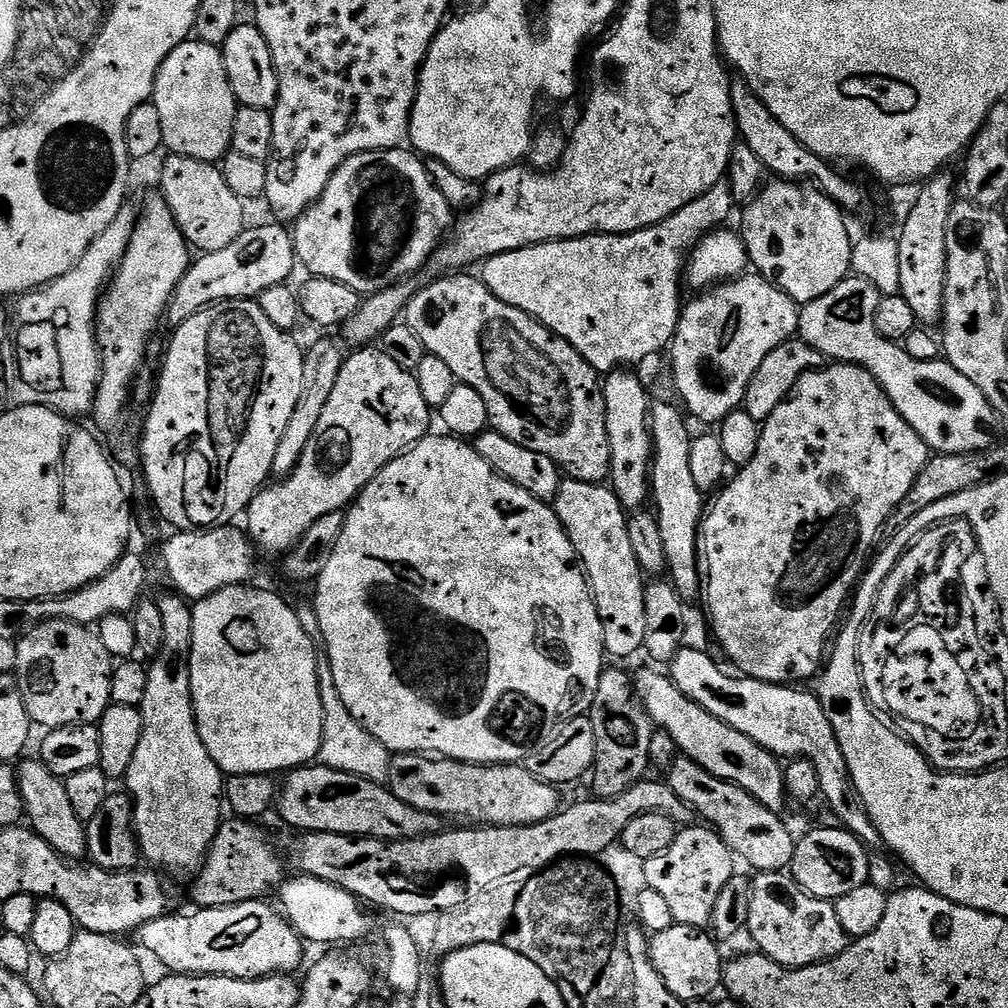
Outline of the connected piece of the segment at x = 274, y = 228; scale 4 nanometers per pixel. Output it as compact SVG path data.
M283 223L260 224L257 228L245 227L244 233L226 250L205 252L189 263L182 282L176 287L171 302L168 303L166 320L175 326L194 318L203 308L213 304L223 304L226 300L256 300L270 286L288 284L292 271L298 268L296 244L292 232Z

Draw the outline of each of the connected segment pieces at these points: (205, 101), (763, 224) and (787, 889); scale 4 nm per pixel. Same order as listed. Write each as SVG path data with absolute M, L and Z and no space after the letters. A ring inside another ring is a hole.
M189 38L162 62L156 75L151 103L162 118L164 148L171 155L216 164L232 147L236 95L228 81L224 53L217 45Z
M773 179L765 183L760 193L752 199L751 204L743 209L744 221L738 227L739 235L744 241L744 250L757 273L766 280L778 285L791 300L803 306L830 294L849 275L852 267L852 245L854 237L848 233L845 213L839 204L835 204L819 188L804 182Z
M787 871L783 872L762 872L752 880L752 893L750 894L750 918L748 919L747 935L752 935L752 940L757 944L759 951L763 955L768 956L774 962L781 964L783 968L805 968L806 966L814 966L815 964L823 964L825 960L833 960L838 954L842 954L848 949L850 937L846 934L846 930L842 930L842 922L838 922L838 914L836 913L836 905L830 900L819 900L810 894L806 894L806 890L802 890L797 886L795 880Z

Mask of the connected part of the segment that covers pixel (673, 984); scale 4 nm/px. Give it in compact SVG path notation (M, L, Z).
M673 922L670 930L655 933L650 940L652 965L662 974L662 982L682 1001L706 1000L724 979L725 957L720 957L721 945L705 929Z

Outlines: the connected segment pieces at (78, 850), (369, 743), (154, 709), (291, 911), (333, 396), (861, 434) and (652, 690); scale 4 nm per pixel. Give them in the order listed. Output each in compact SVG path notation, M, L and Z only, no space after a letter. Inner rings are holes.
M39 758L27 760L18 768L20 797L24 800L27 823L33 832L38 833L65 860L83 861L88 854L88 830L85 821L80 820L78 814L74 814L63 779L53 774Z
M327 662L318 666L320 675L320 693L322 694L322 746L318 757L319 763L330 770L338 770L346 774L354 774L363 780L387 781L388 771L392 765L393 753L389 752L374 734L367 732L362 725L346 710L346 702L338 694L338 686L334 686L334 674Z
M179 594L171 595L156 600L158 610L162 610L164 641L162 650L147 665L146 695L139 707L142 738L138 738L138 750L134 750L134 758L130 762L126 791L132 797L132 821L136 824L141 857L165 873L196 874L222 823L220 804L222 808L226 796L226 776L214 758L210 758L210 750L206 750L202 734L198 734L192 705L192 604Z
M296 874L279 889L279 911L291 922L301 940L312 944L332 944L328 946L352 946L355 940L364 940L372 932L373 913L354 894L326 882Z
M364 346L353 352L356 353L353 356L351 353L344 361L338 374L338 383L330 394L330 402L326 402L326 410L322 410L322 418L318 418L318 430L314 430L314 438L306 442L306 450L302 450L302 458L295 472L279 482L272 482L261 488L260 493L248 503L246 531L261 553L269 552L270 555L279 557L291 552L306 534L306 530L310 530L310 526L318 522L318 518L326 518L326 514L347 509L360 491L391 460L398 458L429 435L430 409L426 398L422 398L422 390L418 390L415 375L402 370L398 362L386 358L386 354L379 347Z
M832 362L819 368L817 372L806 374L796 383L789 396L781 402L778 410L774 410L774 414L770 414L770 418L763 421L758 438L758 454L754 454L754 458L737 471L740 473L736 477L733 475L715 493L716 501L713 504L711 501L707 505L700 521L698 545L698 559L706 577L702 584L702 596L703 599L708 599L708 616L712 619L712 632L716 635L717 642L724 647L725 654L741 668L739 671L745 677L761 680L767 684L796 686L804 682L800 680L811 681L821 671L826 660L830 637L877 547L876 535L883 530L884 524L886 528L897 506L904 501L906 494L910 494L910 488L922 474L929 459L928 444L913 430L910 422L906 422L906 418L898 414L898 410L892 405L879 382L865 368L860 368L857 364Z
M660 672L635 673L634 687L636 699L647 710L648 716L657 729L670 734L677 749L687 759L693 760L702 770L714 774L731 784L737 784L742 790L750 793L762 806L771 812L780 812L786 801L784 768L781 761L766 751L758 742L746 738L746 734L738 734L734 726L726 726L718 718L714 718L698 702L686 698L682 690L673 682L671 675Z

